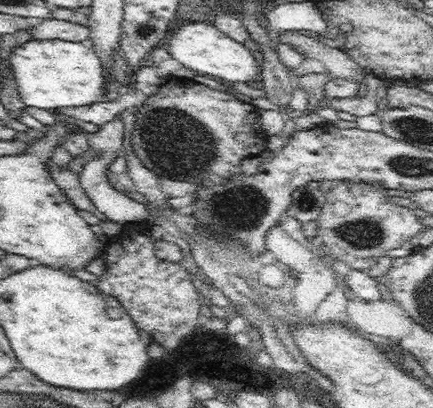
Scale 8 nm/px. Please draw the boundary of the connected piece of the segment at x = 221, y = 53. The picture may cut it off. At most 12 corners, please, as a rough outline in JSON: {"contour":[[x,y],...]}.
{"contour":[[208,22],[176,23],[168,52],[186,68],[256,85],[253,51]]}

